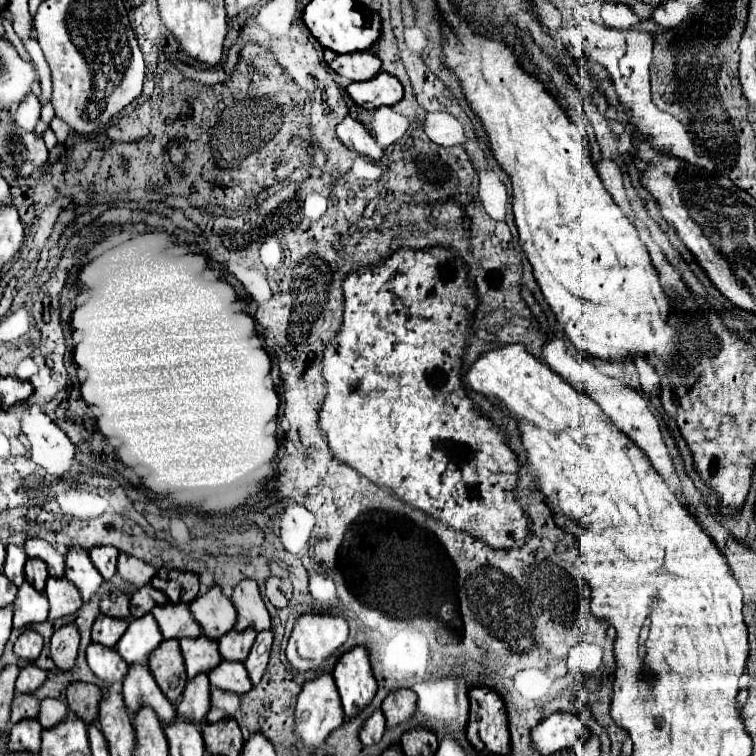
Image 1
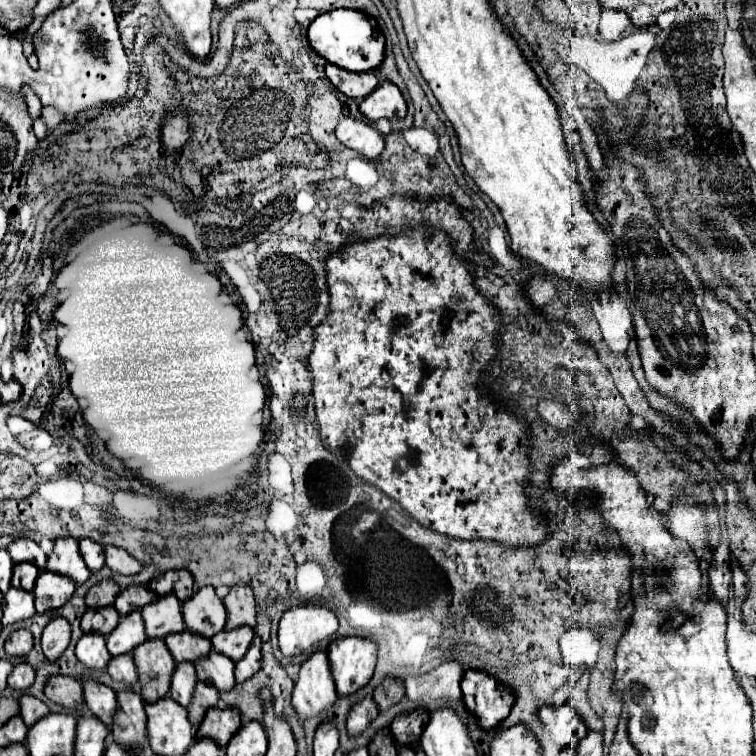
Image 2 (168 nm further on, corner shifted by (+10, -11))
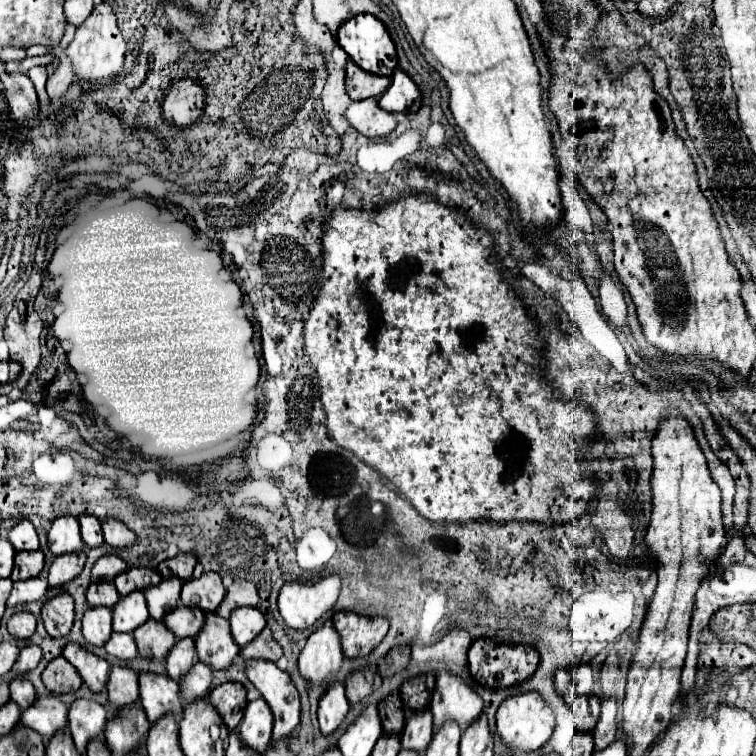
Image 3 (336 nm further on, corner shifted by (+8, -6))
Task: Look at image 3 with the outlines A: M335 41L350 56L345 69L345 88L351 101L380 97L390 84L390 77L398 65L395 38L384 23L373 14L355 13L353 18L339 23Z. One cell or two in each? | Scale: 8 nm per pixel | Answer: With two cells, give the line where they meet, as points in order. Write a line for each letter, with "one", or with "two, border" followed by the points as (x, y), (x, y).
A: two, border (350, 59), (367, 71), (389, 77)

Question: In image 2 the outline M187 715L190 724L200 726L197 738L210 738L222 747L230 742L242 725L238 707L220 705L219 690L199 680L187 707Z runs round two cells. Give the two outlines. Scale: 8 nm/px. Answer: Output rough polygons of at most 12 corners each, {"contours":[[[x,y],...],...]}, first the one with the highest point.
{"contours":[[[196,682],[187,707],[188,720],[201,725],[208,710],[219,706],[219,690]],[[215,706],[196,737],[225,747],[241,725],[238,707]]]}

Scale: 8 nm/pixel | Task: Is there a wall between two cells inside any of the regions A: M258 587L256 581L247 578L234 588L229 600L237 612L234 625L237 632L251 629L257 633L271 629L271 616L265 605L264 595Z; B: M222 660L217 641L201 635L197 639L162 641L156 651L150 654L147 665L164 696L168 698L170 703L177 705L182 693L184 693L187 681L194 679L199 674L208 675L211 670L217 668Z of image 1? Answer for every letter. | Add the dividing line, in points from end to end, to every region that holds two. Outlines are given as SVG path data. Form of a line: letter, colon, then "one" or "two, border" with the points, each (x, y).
A: one
B: two, border (179, 641), (179, 648), (188, 680)

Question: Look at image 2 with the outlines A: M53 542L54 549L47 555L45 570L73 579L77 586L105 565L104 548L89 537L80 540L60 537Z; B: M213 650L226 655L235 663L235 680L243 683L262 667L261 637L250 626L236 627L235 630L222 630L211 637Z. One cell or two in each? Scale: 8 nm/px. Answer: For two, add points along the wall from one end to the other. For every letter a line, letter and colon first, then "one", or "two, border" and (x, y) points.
A: two, border (79, 540), (78, 550), (90, 572)
B: two, border (255, 634), (246, 652), (235, 664)

